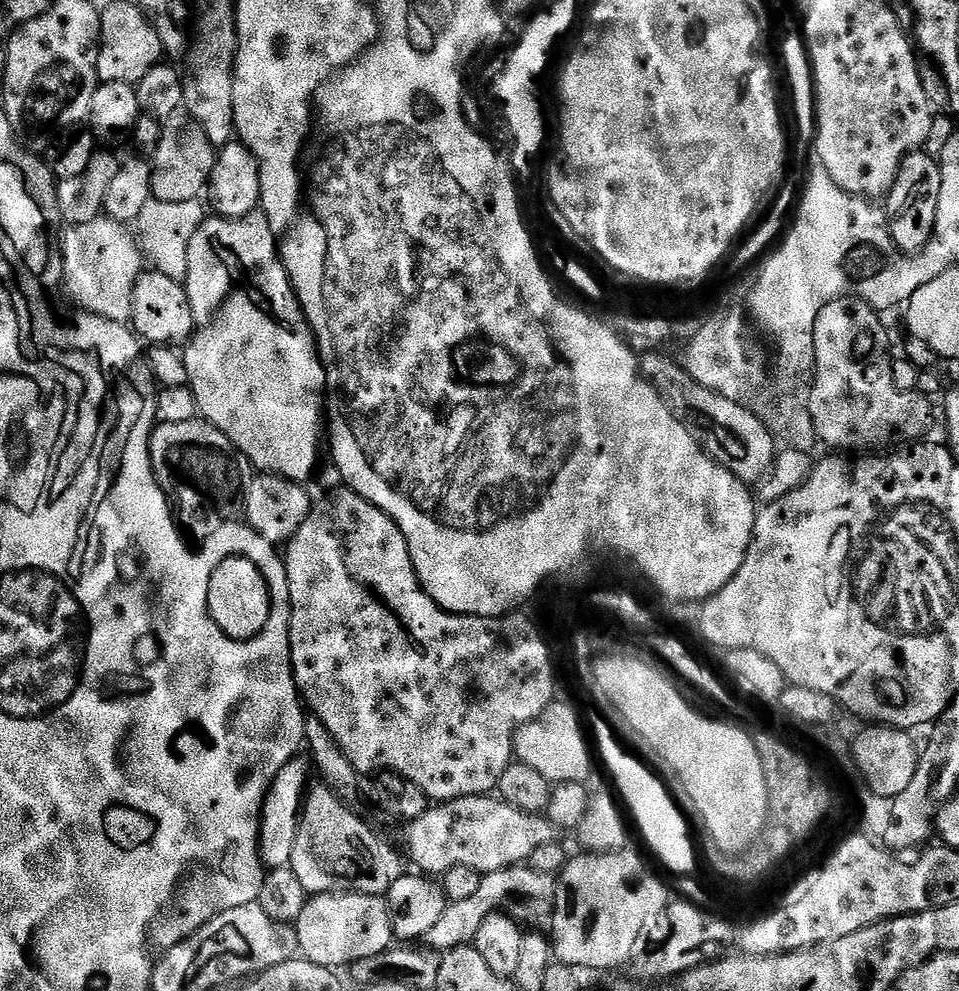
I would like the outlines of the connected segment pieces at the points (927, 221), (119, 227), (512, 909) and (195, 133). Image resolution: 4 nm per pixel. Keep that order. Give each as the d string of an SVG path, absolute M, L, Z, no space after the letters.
M911 152L898 170L898 178L886 197L888 234L897 253L919 254L934 234L934 218L938 218L938 194L942 194L940 161L929 152Z
M101 214L94 218L94 222L71 225L59 241L60 257L64 263L62 288L67 299L90 314L128 324L132 319L136 283L146 264L135 235L125 225Z
M527 866L503 868L497 872L485 872L481 875L478 890L471 898L463 902L450 902L442 910L442 918L426 934L423 943L436 952L446 953L455 948L466 948L476 943L478 926L490 918L490 914L502 912L517 922L528 923L528 926L540 926L540 923L551 921L552 911L556 905L556 876L538 874Z
M187 115L173 116L161 127L160 141L150 156L153 197L162 202L200 200L205 195L208 179L214 170L216 153L210 138L202 134L202 126L195 124Z

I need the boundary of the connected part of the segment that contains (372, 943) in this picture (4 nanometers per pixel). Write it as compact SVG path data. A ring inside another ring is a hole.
M354 892L309 895L294 927L299 955L314 962L314 966L333 970L347 969L362 962L362 958L374 958L374 954L382 954L394 944L390 910L384 896Z

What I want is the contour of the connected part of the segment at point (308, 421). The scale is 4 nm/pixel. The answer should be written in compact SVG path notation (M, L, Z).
M257 210L233 220L223 218L204 219L202 226L198 226L198 234L194 234L193 240L190 241L190 262L188 263L186 287L190 310L196 327L192 333L192 339L188 341L182 355L188 375L187 385L192 389L194 398L198 402L199 415L218 430L222 430L222 434L226 434L226 438L230 438L230 442L234 442L234 446L240 451L240 454L251 462L253 469L264 474L281 476L287 480L311 481L318 465L321 463L320 435L323 432L325 435L326 432L328 376L324 373L324 362L320 359L320 349L316 342L316 335L312 333L304 308L300 305L300 299L296 297L296 291L292 288L288 271L280 257L280 245L270 222L264 217L263 211Z

